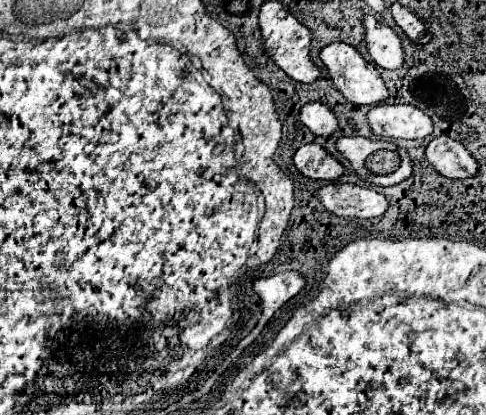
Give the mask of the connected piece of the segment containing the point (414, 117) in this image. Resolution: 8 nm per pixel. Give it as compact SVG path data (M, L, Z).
M376 105L366 119L376 137L424 139L432 133L432 119L414 105Z

